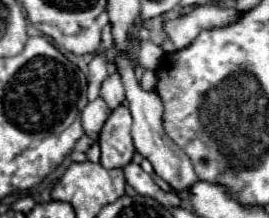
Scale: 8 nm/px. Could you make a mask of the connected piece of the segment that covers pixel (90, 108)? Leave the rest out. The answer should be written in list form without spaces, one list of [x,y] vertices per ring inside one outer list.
[[[100,97],[94,99],[94,101],[90,101],[90,103],[84,107],[80,119],[82,119],[84,133],[86,133],[92,141],[98,141],[100,129],[102,129],[102,125],[104,125],[104,121],[108,119],[108,115],[110,115],[110,109],[108,109],[108,105],[106,105]]]

